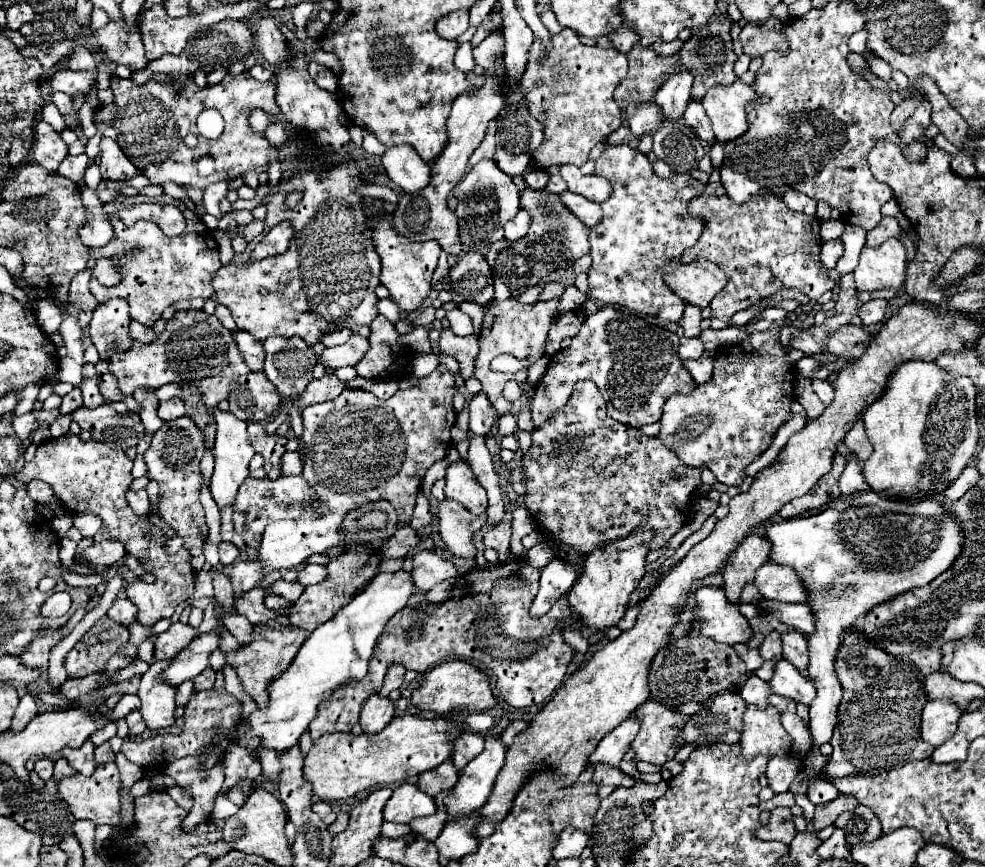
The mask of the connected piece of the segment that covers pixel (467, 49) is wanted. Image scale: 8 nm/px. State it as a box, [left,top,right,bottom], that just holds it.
[454,43,474,73]

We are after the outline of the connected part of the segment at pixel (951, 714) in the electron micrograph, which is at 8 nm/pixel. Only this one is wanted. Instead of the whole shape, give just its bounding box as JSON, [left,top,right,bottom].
[922,699,960,747]

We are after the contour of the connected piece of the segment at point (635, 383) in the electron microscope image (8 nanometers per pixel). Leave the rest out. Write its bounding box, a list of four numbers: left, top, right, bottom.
[532,307,696,427]

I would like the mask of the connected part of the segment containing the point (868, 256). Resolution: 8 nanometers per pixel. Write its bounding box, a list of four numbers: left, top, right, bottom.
[854,239,906,291]

